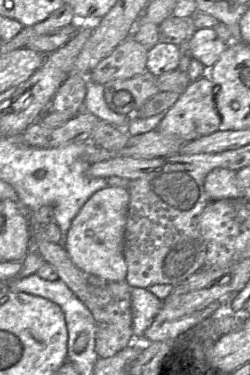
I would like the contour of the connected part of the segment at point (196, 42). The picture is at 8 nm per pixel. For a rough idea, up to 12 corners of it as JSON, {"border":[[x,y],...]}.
{"border":[[214,28],[190,39],[193,58],[214,66],[227,45]]}

